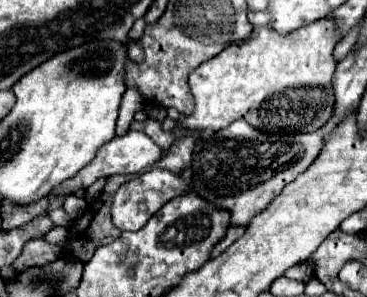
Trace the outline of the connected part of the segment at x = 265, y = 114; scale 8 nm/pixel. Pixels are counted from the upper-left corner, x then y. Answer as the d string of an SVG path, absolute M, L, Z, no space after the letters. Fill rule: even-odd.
M324 17L288 35L278 35L270 27L254 29L248 41L226 47L190 75L190 91L196 105L192 115L182 117L178 125L192 131L220 131L232 121L246 119L254 129L272 135L316 131L328 121L334 105L334 33L332 17ZM292 107L312 107L316 113L294 113Z

